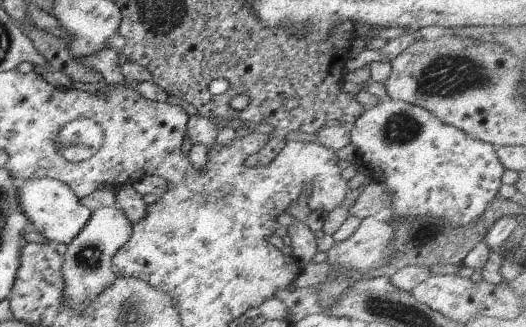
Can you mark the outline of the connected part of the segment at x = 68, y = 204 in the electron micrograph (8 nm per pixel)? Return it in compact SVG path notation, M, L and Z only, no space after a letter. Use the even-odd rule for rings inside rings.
M42 178L35 180L26 180L17 183L19 191L18 203L20 209L29 219L30 229L38 231L44 235L44 239L49 241L52 246L58 243L68 245L82 231L82 228L88 223L92 211L84 204L80 203L80 198L71 190L71 187L63 181L54 178Z

